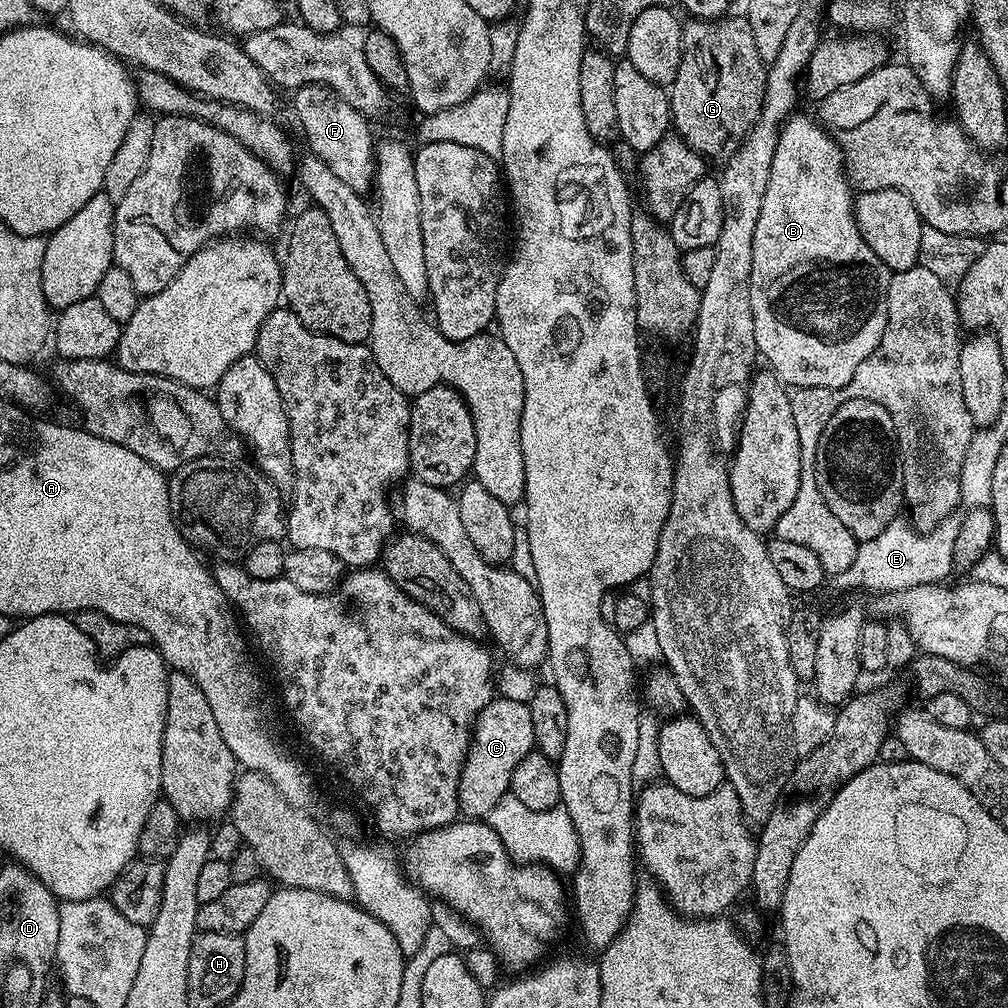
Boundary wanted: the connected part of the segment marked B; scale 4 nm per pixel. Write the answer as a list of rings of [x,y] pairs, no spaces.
[[[792,114],[780,128],[777,138],[777,149],[774,152],[770,169],[770,180],[767,183],[766,194],[763,195],[761,214],[758,217],[753,236],[753,269],[750,272],[750,308],[754,318],[754,338],[757,340],[757,350],[761,357],[768,359],[767,367],[775,372],[785,385],[798,388],[841,388],[854,378],[854,370],[874,354],[880,345],[882,334],[888,321],[888,287],[892,272],[866,246],[866,238],[862,238],[860,227],[856,225],[854,211],[854,189],[846,175],[844,153],[836,144],[836,139],[824,129],[824,125],[808,116]]]

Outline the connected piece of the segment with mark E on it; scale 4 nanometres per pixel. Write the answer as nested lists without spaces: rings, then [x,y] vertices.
[[[898,518],[878,534],[878,538],[861,540],[856,545],[854,562],[844,573],[834,576],[840,588],[869,588],[872,592],[891,594],[923,584],[938,584],[947,581],[954,572],[953,554],[955,538],[952,534],[943,536],[937,530],[921,534],[907,519]]]

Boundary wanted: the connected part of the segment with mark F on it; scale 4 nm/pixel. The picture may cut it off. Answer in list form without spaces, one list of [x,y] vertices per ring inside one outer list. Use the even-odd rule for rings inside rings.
[[[307,84],[295,89],[296,116],[300,119],[300,128],[308,139],[311,155],[322,158],[337,178],[342,178],[346,186],[364,194],[369,191],[370,181],[376,171],[374,159],[374,135],[368,129],[369,117],[354,110],[337,92],[331,92],[321,84]]]

